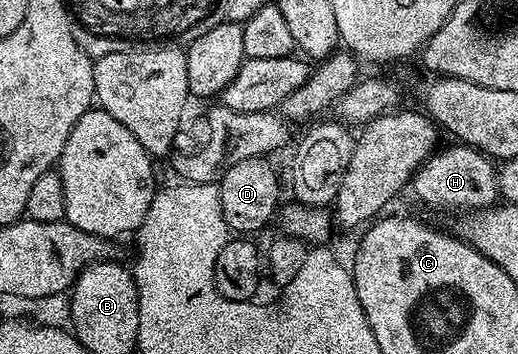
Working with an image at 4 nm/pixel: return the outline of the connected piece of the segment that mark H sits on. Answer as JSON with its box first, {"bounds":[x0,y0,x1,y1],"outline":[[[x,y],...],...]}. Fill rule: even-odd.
{"bounds":[413,142,499,210],"outline":[[[462,142],[452,145],[452,148],[440,147],[432,152],[430,158],[416,170],[413,177],[416,198],[435,208],[459,208],[455,210],[474,210],[494,205],[499,196],[496,165],[477,148]]]}

